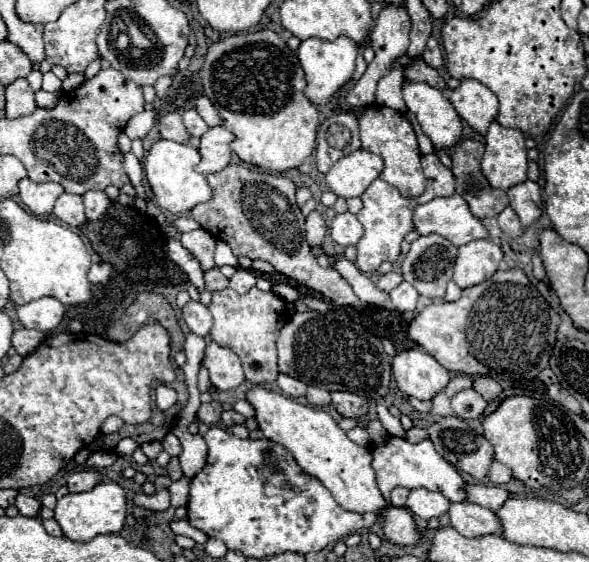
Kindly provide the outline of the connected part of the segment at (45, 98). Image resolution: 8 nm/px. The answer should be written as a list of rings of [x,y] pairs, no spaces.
[[[36,91],[36,103],[40,105],[40,107],[54,107],[58,101],[58,97],[60,97],[60,93],[50,93],[46,91]]]

